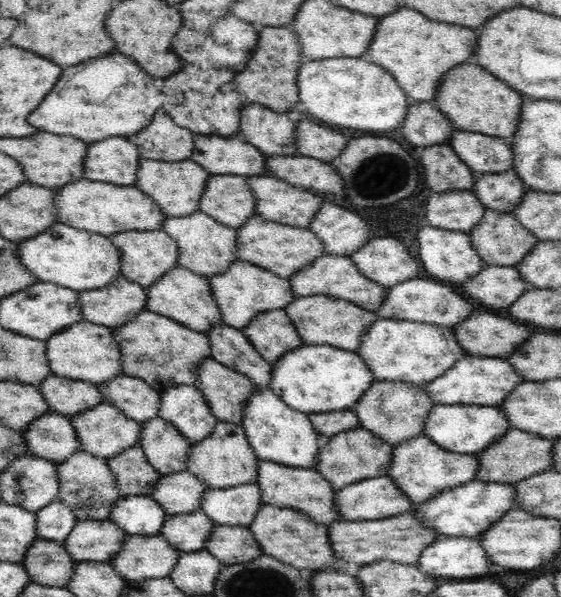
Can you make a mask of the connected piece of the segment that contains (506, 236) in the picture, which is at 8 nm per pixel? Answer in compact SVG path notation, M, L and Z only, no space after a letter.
M485 210L482 220L468 231L471 245L487 266L515 266L522 262L533 246L540 240L525 229L512 212Z

